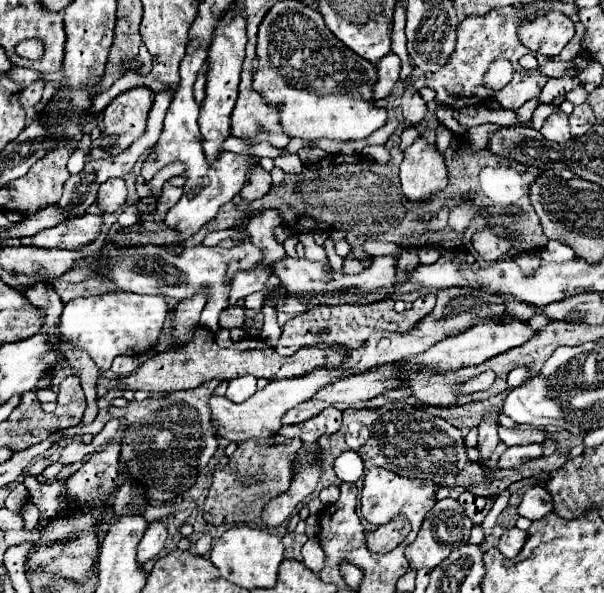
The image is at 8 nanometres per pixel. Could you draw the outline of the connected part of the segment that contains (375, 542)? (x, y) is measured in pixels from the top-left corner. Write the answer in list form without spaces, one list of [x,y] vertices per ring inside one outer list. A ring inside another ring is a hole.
[[[365,474],[355,483],[359,491],[356,512],[359,515],[361,522],[363,522],[365,538],[371,540],[371,542],[367,542],[367,548],[369,548],[371,552],[389,552],[389,550],[393,550],[401,540],[405,540],[405,536],[411,531],[411,525],[405,517],[397,516],[393,519],[393,522],[375,528],[373,524],[369,524],[369,522],[362,517],[359,499],[363,487],[364,476]]]

